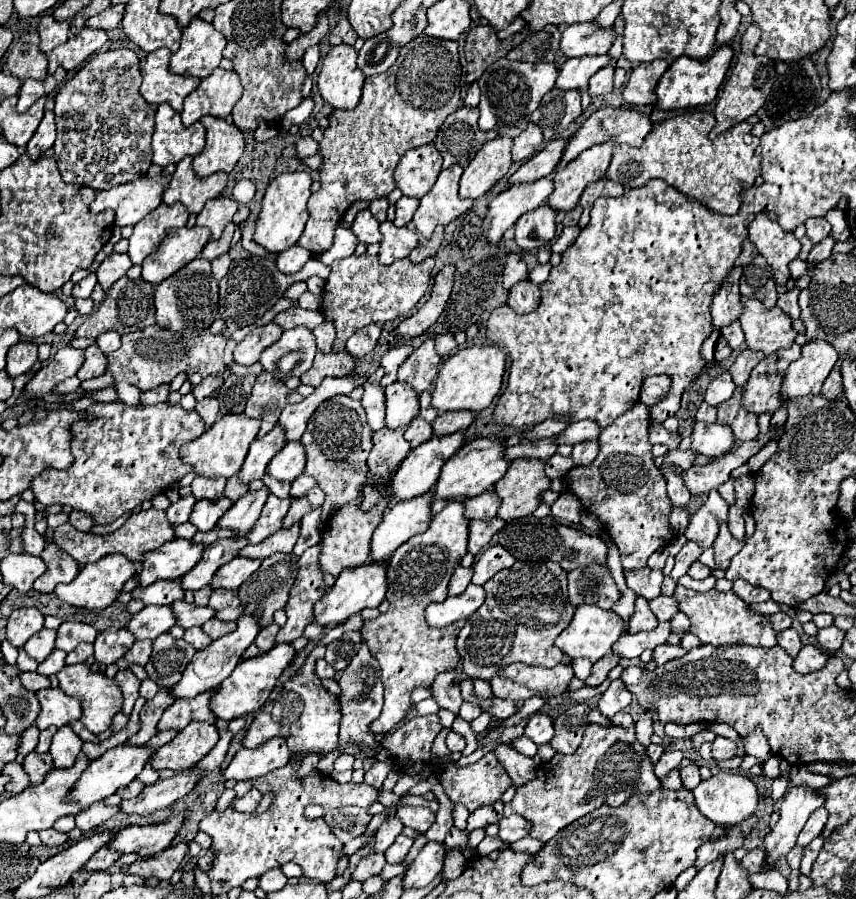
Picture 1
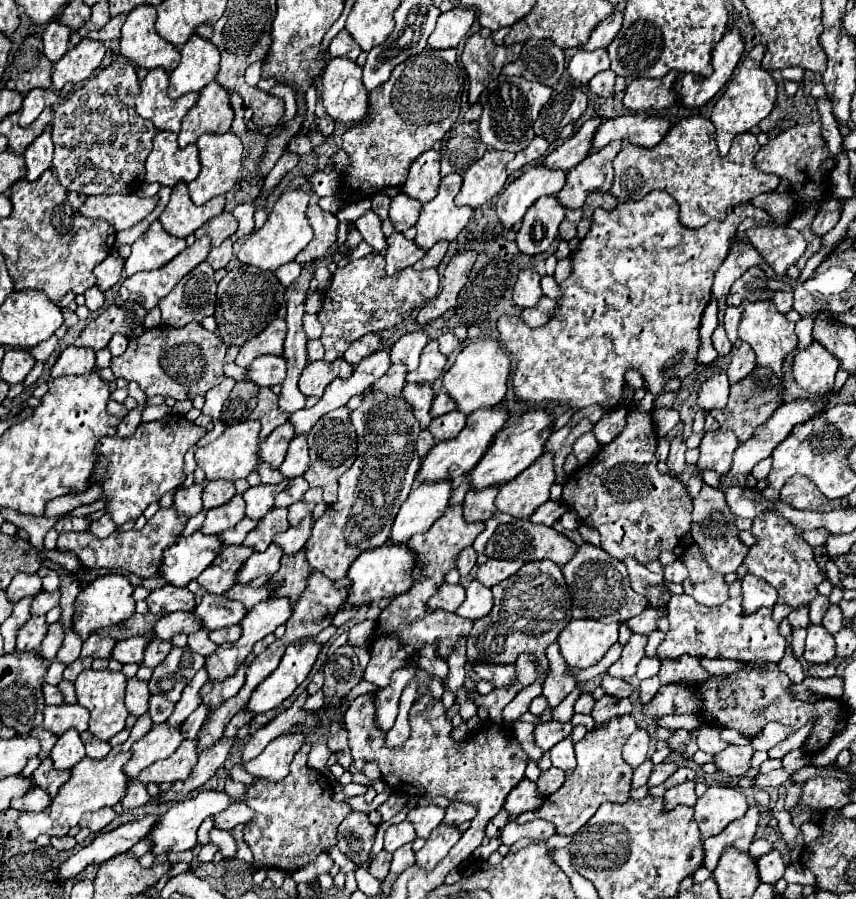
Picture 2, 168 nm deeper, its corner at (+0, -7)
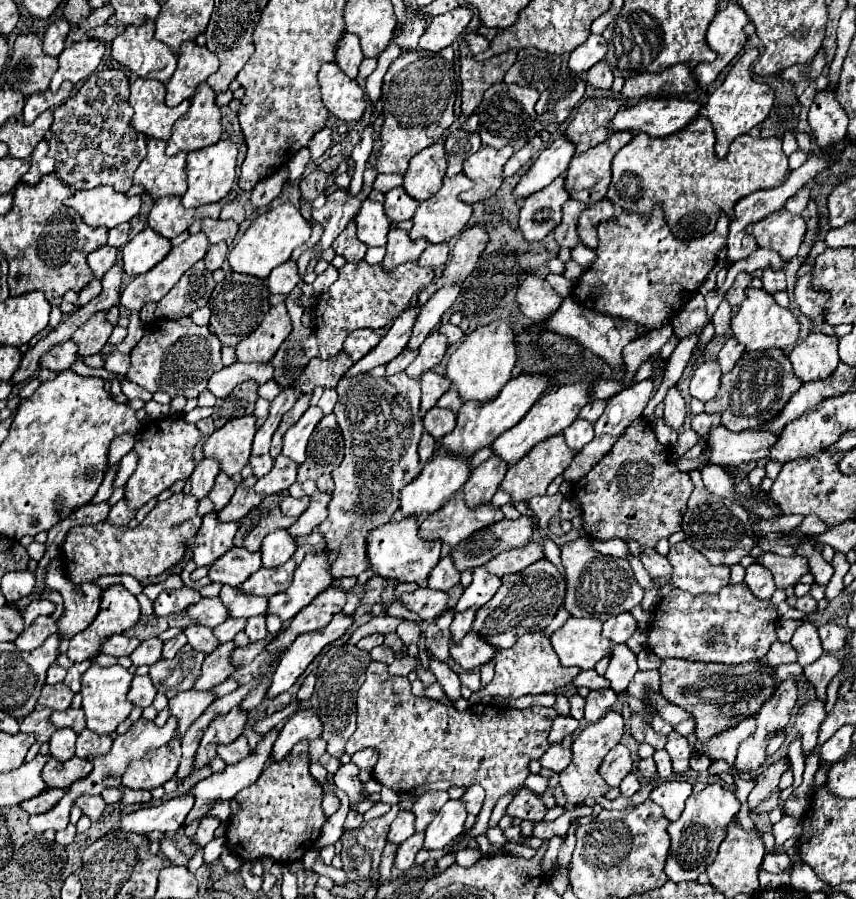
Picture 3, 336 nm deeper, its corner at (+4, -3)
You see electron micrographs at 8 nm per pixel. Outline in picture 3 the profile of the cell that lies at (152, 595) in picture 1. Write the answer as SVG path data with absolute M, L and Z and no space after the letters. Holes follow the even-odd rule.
M181 587L181 589L165 589L159 593L159 597L153 603L155 615L169 615L169 613L181 613L189 605L197 603L201 599L197 589Z

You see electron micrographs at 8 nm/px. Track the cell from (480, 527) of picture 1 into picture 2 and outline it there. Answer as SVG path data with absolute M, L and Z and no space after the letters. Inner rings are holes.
M473 547L463 549L463 551L459 553L459 557L457 557L457 571L459 571L459 575L461 575L461 577L469 575L471 569L475 567L475 561L477 561L477 551L475 551Z

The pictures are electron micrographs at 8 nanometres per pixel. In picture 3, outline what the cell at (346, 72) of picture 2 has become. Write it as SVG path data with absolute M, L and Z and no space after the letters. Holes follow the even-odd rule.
M335 61L321 65L319 69L319 85L321 99L329 113L333 113L341 121L359 121L365 113L365 91L357 79L341 73L341 67Z

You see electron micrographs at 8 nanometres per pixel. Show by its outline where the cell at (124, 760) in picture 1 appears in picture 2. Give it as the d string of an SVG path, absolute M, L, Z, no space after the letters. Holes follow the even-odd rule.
M169 723L153 725L151 731L137 743L133 743L131 751L133 757L125 765L125 773L135 779L145 767L159 759L167 759L179 745L185 741L185 735L181 733L181 727L171 727Z

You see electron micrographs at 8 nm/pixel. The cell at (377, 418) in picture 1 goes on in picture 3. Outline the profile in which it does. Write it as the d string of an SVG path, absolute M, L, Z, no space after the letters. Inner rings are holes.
M403 351L401 355L397 355L391 363L387 363L387 375L395 375L399 371L405 371L407 365L413 361L413 357L417 355L417 351Z

